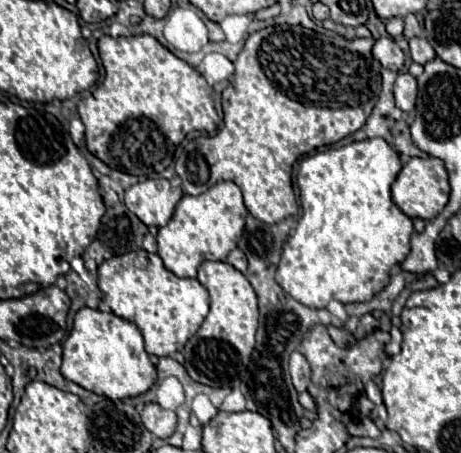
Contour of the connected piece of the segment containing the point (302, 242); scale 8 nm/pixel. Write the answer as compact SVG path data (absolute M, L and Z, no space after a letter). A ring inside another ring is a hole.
M383 138L353 142L301 160L297 184L301 188L303 216L299 218L295 234L289 238L289 248L283 248L275 272L277 284L289 296L309 308L325 308L331 300L343 304L367 302L387 286L391 268L409 254L409 238L413 234L411 218L395 206L389 194L397 170L401 170L399 154Z

